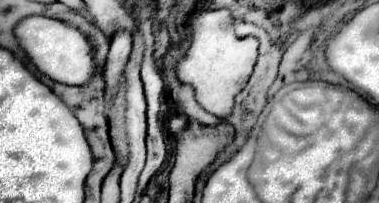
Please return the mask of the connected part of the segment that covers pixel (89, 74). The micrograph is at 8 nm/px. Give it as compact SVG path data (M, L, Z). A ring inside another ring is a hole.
M46 16L24 18L18 24L18 42L26 50L30 60L36 64L36 68L56 82L70 86L84 86L94 78L96 72L94 48L90 46L86 34L82 34L78 28L62 20L54 20Z

